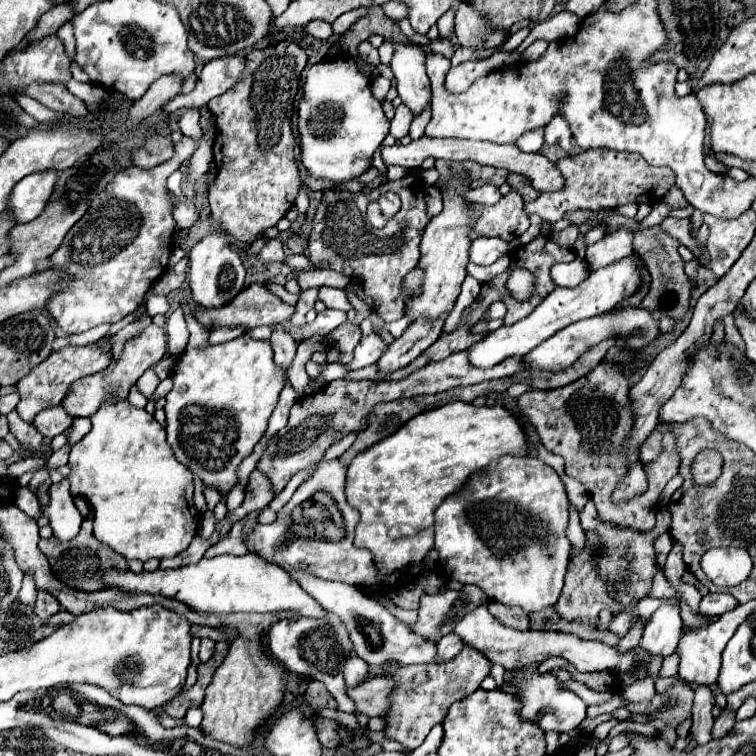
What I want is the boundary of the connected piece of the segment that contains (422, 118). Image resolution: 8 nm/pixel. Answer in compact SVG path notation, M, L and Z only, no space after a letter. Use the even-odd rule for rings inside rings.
M431 104L418 116L415 116L409 130L409 136L416 140L424 136L425 127L431 119Z

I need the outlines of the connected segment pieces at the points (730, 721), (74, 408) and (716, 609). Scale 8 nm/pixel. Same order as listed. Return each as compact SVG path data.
M725 707L721 711L721 715L715 719L715 727L713 727L713 739L721 739L725 737L735 725L735 711L731 711L729 707Z
M149 325L139 337L133 337L125 343L125 349L119 357L117 363L113 363L113 367L109 369L103 369L101 373L93 373L89 377L81 377L77 379L77 383L73 383L69 387L69 393L67 397L61 401L63 409L71 415L71 417L91 417L99 407L101 403L105 401L123 401L127 399L129 395L129 389L135 385L135 381L153 365L157 365L163 355L167 351L167 335L165 335L165 329L163 327L157 327L157 325Z
M709 593L703 597L699 605L701 615L721 615L729 609L735 609L739 603L735 597L729 597L729 593Z

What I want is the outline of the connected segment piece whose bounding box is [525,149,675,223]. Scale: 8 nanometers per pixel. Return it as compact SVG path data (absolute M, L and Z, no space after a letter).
M587 149L575 157L557 161L559 171L565 177L565 187L557 193L541 193L533 203L525 205L525 211L537 213L551 223L565 217L567 211L577 209L615 209L627 203L655 203L675 185L675 173L669 167L651 167L637 153L619 153L613 149Z

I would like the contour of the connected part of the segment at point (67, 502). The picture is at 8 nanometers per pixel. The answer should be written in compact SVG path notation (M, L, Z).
M63 479L57 485L51 485L51 501L47 507L43 507L43 515L47 515L49 525L53 527L53 535L59 541L69 541L79 533L79 527L83 523L83 517L79 509L73 503L69 481Z

